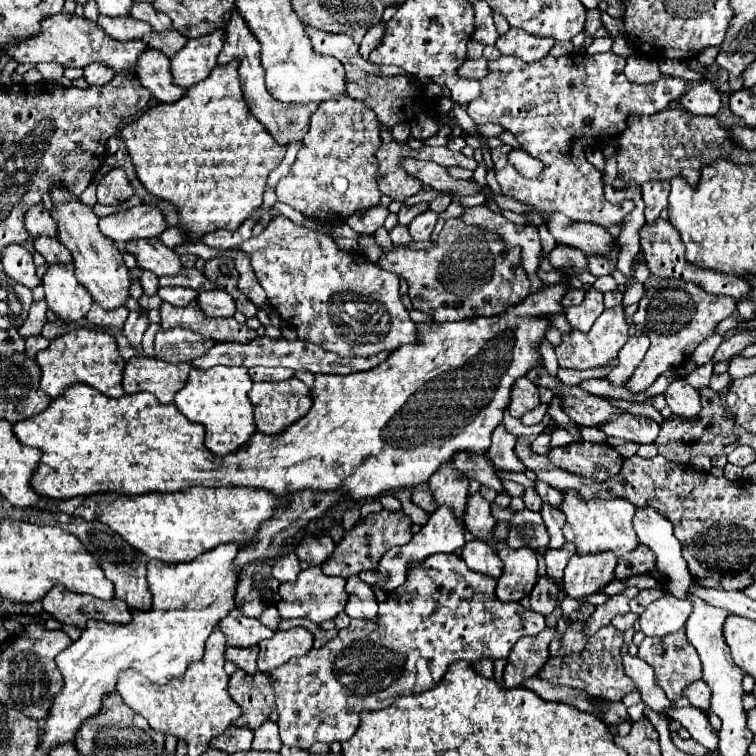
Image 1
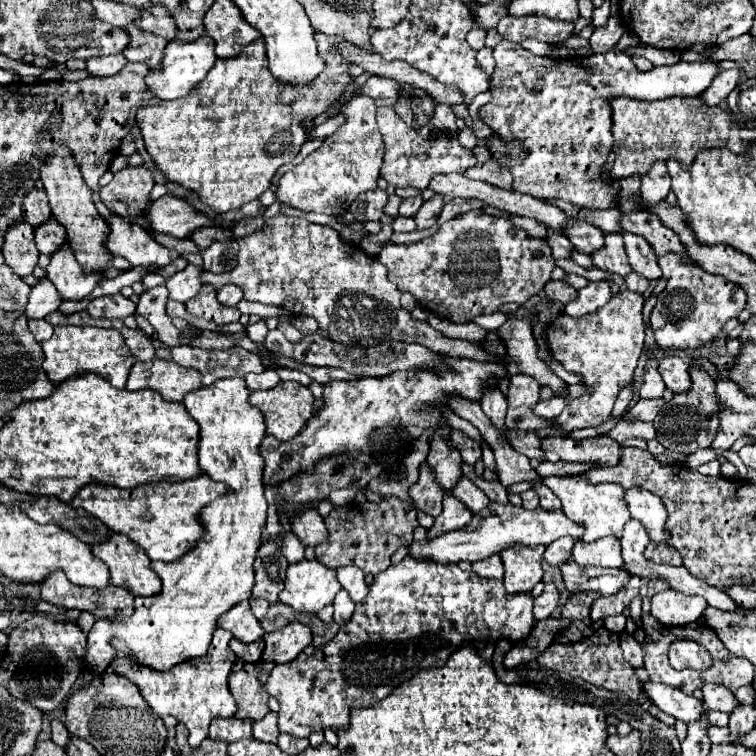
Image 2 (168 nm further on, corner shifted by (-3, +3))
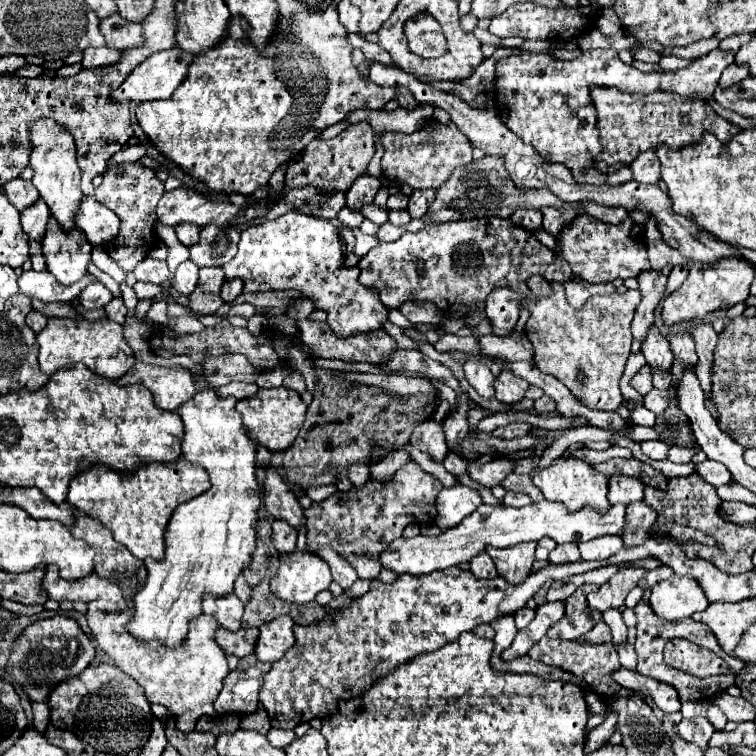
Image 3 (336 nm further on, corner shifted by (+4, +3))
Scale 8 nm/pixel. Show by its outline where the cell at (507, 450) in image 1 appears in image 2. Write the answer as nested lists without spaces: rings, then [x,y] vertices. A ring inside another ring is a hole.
[[[497,386],[487,388],[487,396],[483,396],[483,400],[481,400],[481,408],[501,432],[507,432],[507,428],[503,424],[505,412],[507,412],[507,398],[499,392]]]

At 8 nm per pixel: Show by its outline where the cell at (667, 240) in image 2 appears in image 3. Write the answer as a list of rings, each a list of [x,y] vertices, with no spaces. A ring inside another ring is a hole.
[[[584,204],[586,212],[592,214],[594,218],[606,222],[606,224],[620,224],[620,220],[628,218],[628,212],[624,208],[606,208],[600,204]]]

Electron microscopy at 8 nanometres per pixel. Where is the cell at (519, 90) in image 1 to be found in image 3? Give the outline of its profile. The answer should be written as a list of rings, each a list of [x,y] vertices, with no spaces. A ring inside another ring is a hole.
[[[588,50],[574,60],[558,60],[548,54],[510,56],[496,62],[494,104],[504,124],[534,146],[546,162],[560,162],[570,168],[576,182],[586,182],[586,174],[594,168],[596,156],[602,152],[596,128],[596,108],[590,98],[590,86],[614,86],[628,94],[650,94],[656,90],[676,92],[694,100],[708,100],[718,86],[722,70],[734,62],[732,52],[712,50],[682,70],[640,72],[624,64],[616,50]]]

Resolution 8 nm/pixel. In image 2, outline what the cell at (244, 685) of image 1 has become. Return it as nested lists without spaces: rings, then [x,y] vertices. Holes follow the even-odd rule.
[[[263,662],[257,664],[245,664],[243,670],[231,672],[229,676],[229,690],[237,700],[237,718],[249,718],[249,720],[261,720],[267,712],[267,698],[265,692],[265,676]]]

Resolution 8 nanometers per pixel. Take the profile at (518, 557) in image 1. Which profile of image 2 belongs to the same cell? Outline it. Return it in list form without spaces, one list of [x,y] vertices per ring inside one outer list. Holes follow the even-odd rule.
[[[511,546],[501,552],[505,566],[505,588],[507,592],[529,592],[537,582],[541,582],[541,558],[545,546]]]

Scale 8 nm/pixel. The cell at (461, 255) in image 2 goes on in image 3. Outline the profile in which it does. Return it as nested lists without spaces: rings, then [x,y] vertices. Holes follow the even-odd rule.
[[[472,218],[472,220],[456,220],[444,224],[426,224],[418,232],[408,232],[396,242],[384,242],[372,248],[360,260],[360,282],[370,284],[380,292],[380,300],[388,304],[388,308],[398,308],[408,300],[414,302],[432,302],[444,316],[450,318],[466,318],[472,314],[482,314],[486,306],[486,298],[496,288],[510,288],[524,298],[530,296],[526,280],[534,274],[544,274],[544,270],[552,264],[554,252],[538,242],[536,236],[516,226],[510,218]]]

